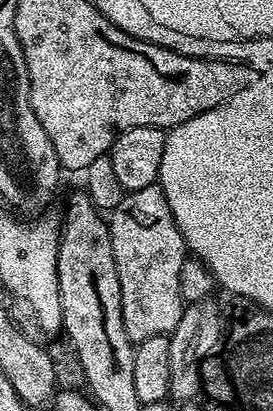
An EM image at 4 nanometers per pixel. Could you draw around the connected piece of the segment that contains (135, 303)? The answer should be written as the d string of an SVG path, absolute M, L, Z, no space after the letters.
M148 185L126 192L119 207L111 210L107 220L111 251L119 271L123 327L129 340L140 343L172 334L183 312L179 271L183 268L187 250L163 191L157 185Z

